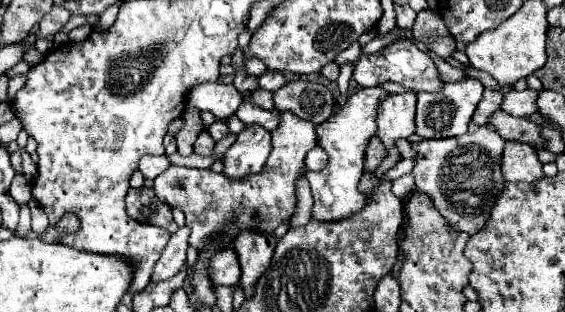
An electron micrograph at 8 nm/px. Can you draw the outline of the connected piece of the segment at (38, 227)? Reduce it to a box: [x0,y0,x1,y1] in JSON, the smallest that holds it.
[28,197,48,233]

